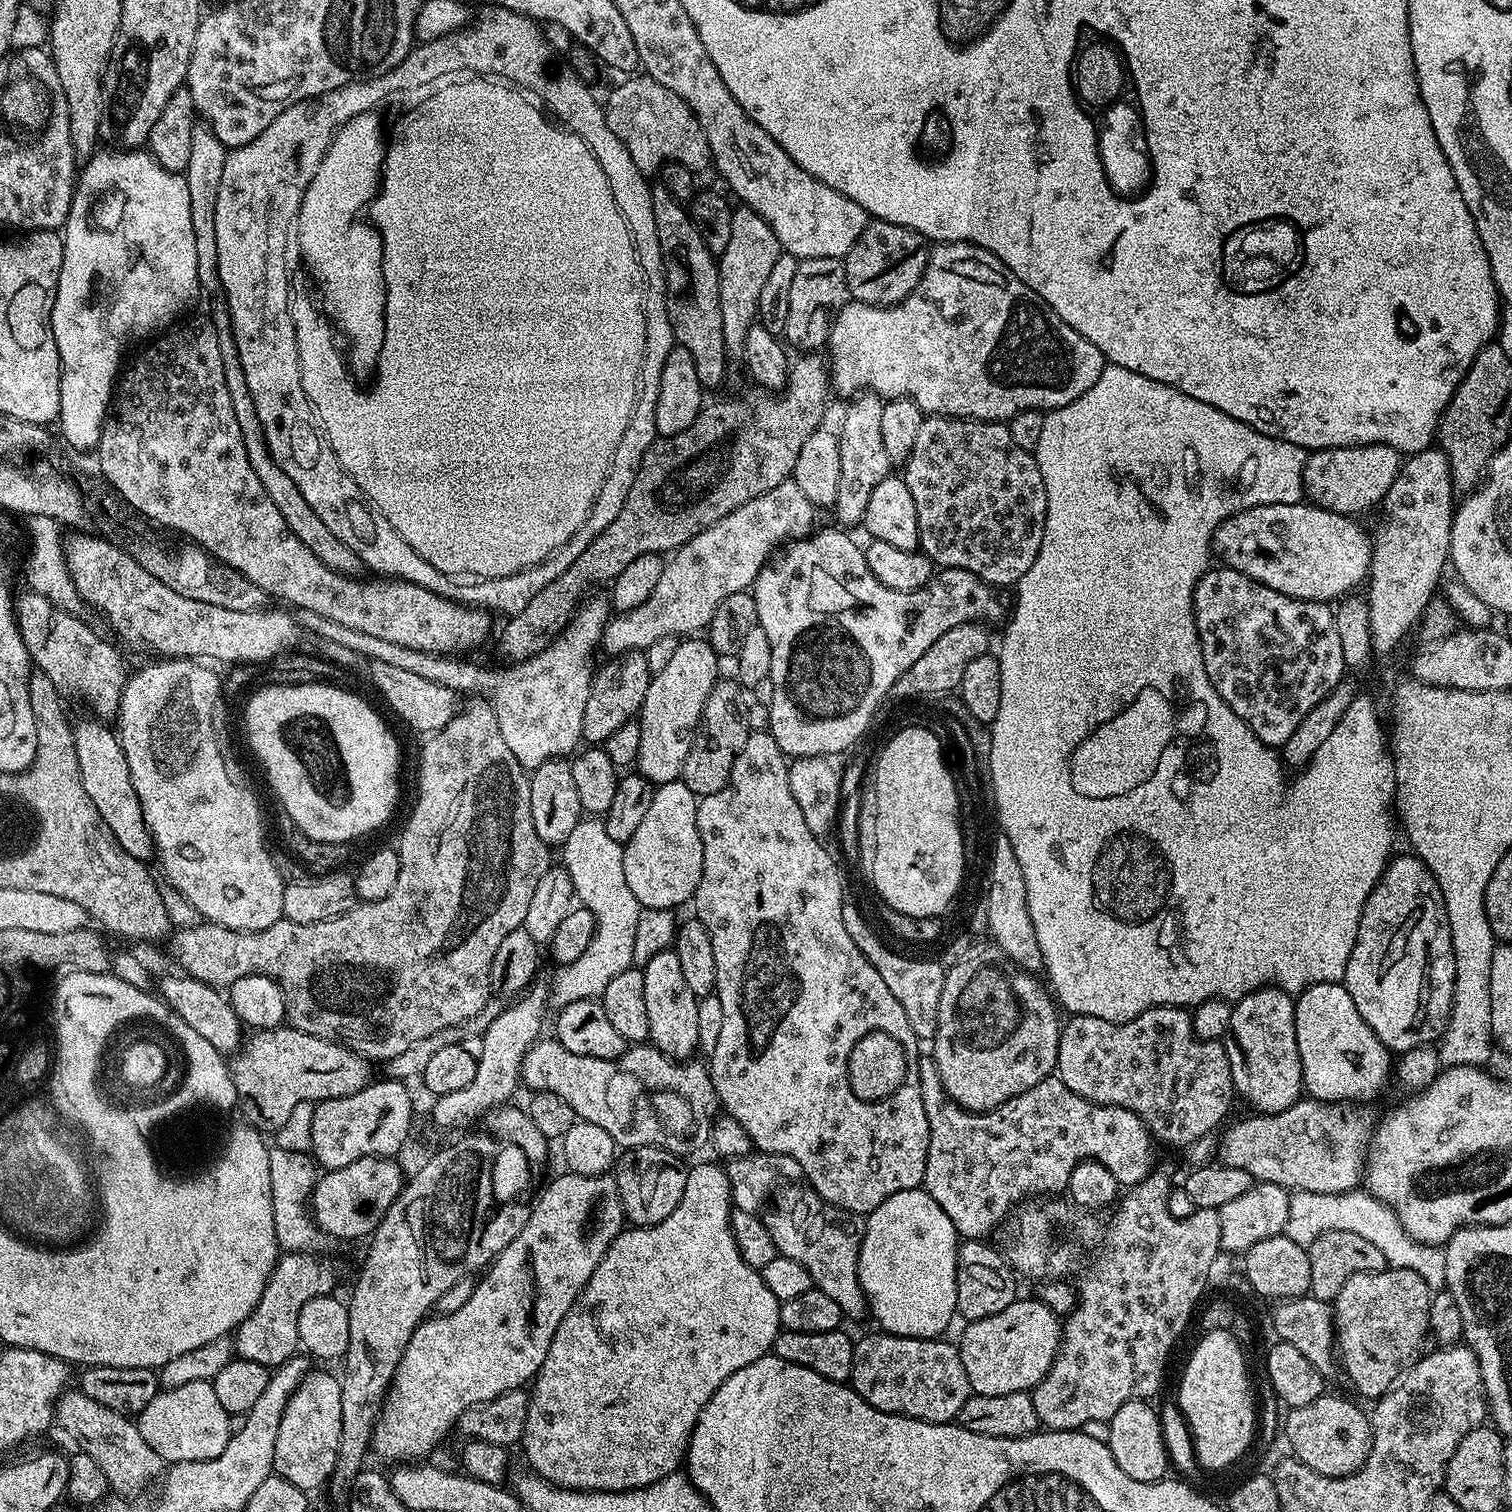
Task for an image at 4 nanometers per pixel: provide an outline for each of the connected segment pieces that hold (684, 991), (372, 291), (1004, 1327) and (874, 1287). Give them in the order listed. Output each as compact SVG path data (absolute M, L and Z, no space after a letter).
M675 950L654 954L650 962L642 965L642 971L646 982L646 1022L650 1022L648 1040L651 1047L671 1060L683 1062L695 1053L692 1051L700 1044L701 1001L686 983Z
M379 111L367 112L366 114L358 114L358 118L350 118L350 122L346 122L336 131L336 137L330 142L330 146L326 150L326 154L322 158L322 162L318 166L318 174L314 174L314 178L310 182L310 186L306 186L306 194L300 203L300 215L296 218L294 225L294 240L300 243L300 252L304 255L304 264L308 267L308 272L312 275L314 283L320 287L320 292L324 295L322 299L322 311L329 321L334 325L335 331L341 337L348 336L348 348L346 344L346 359L350 365L351 371L357 377L371 377L376 371L376 359L380 356L380 347L384 341L384 247L382 246L382 238L379 232L367 219L356 220L356 215L360 211L367 209L372 201L376 199L376 194L380 190L380 182L384 171L384 153L386 151L386 132L380 129Z
M1018 1298L1013 1304L1006 1306L1006 1310L998 1310L998 1314L990 1314L990 1318L967 1321L963 1326L964 1333L958 1339L958 1347L962 1366L966 1366L966 1378L977 1396L1014 1394L1036 1388L1056 1361L1056 1351L1060 1348L1062 1339L1061 1317L1054 1315L1050 1306L1046 1306L1039 1298Z
M923 1187L902 1190L898 1194L886 1198L886 1202L882 1202L882 1206L878 1206L873 1212L867 1213L866 1219L862 1224L862 1231L864 1237L860 1243L860 1253L858 1254L858 1282L862 1286L865 1298L868 1299L868 1311L871 1319L876 1319L880 1323L877 1325L883 1331L891 1334L891 1336L909 1336L919 1340L935 1340L943 1337L945 1335L944 1331L948 1328L948 1323L952 1320L952 1316L957 1315L956 1249L958 1247L958 1233L954 1222L950 1222L950 1218L946 1218L942 1206L938 1206L938 1202L934 1202L934 1198L930 1198L930 1194L924 1191Z

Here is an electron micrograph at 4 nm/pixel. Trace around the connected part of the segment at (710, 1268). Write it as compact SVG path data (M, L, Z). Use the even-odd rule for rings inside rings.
M696 1164L693 1168L689 1167L687 1173L682 1202L674 1206L674 1214L670 1214L670 1218L662 1218L662 1222L657 1224L625 1227L623 1232L616 1235L614 1242L610 1242L610 1250L606 1250L602 1262L598 1262L598 1270L590 1274L590 1282L586 1282L574 1306L566 1310L566 1318L558 1322L558 1330L554 1330L554 1342L550 1342L550 1350L546 1350L546 1362L542 1362L536 1379L531 1381L522 1449L532 1467L529 1469L557 1488L572 1488L575 1492L629 1492L635 1488L649 1488L654 1482L681 1471L688 1455L692 1431L706 1402L710 1402L718 1386L722 1386L730 1374L769 1355L776 1335L782 1331L782 1301L770 1294L759 1271L744 1261L732 1233L734 1205L727 1171L721 1165L719 1168L716 1164Z

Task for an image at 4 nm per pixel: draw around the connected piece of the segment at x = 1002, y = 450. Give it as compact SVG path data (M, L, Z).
M928 416L918 429L918 438L914 441L914 450L910 450L910 458L903 465L902 475L906 486L910 486L910 494L914 497L914 510L918 510L918 534L920 535L919 551L929 556L933 565L940 568L957 568L966 570L987 584L1015 586L1034 566L1034 558L1038 558L1038 550L1042 546L1042 534L1046 526L1046 482L1042 482L1042 470L1038 470L1038 462L1033 453L1022 450L1014 438L1010 438L1007 423L994 420L961 420L958 416Z

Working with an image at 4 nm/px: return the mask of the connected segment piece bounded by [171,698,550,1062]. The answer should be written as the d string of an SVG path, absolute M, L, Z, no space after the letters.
M472 698L468 705L461 707L442 730L431 733L420 752L420 777L416 780L416 805L404 824L404 833L400 836L398 851L400 853L400 869L398 870L398 886L386 894L378 902L360 902L348 912L322 922L290 922L281 919L274 926L266 926L266 930L257 932L239 932L230 930L221 924L203 922L192 927L181 927L171 937L172 956L181 973L193 976L211 984L213 988L227 989L228 985L238 982L238 978L247 976L265 976L273 980L284 995L284 1014L287 1023L293 1028L302 1030L314 1038L329 1040L341 1044L351 1052L357 1052L369 1062L387 1062L398 1054L410 1050L414 1042L422 1042L422 1038L430 1038L430 1034L438 1034L447 1028L464 1024L478 1010L482 1010L490 1002L490 966L494 962L494 954L498 946L510 934L510 930L522 927L526 918L526 909L534 899L534 890L538 886L542 874L550 867L548 860L549 845L538 838L538 830L534 830L534 818L530 818L530 779L529 773L514 758L510 746L506 746L506 738L502 738L502 730L498 730L498 718L491 703L484 698Z

